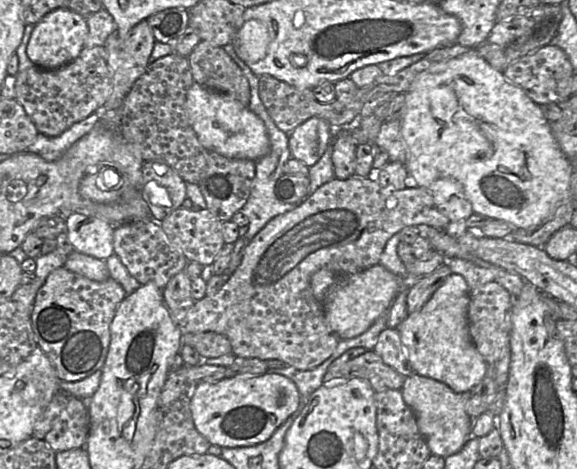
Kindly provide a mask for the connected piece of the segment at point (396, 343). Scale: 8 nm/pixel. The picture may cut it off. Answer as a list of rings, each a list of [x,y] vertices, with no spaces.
[[[384,329],[373,350],[382,361],[404,377],[415,374],[397,329]]]

